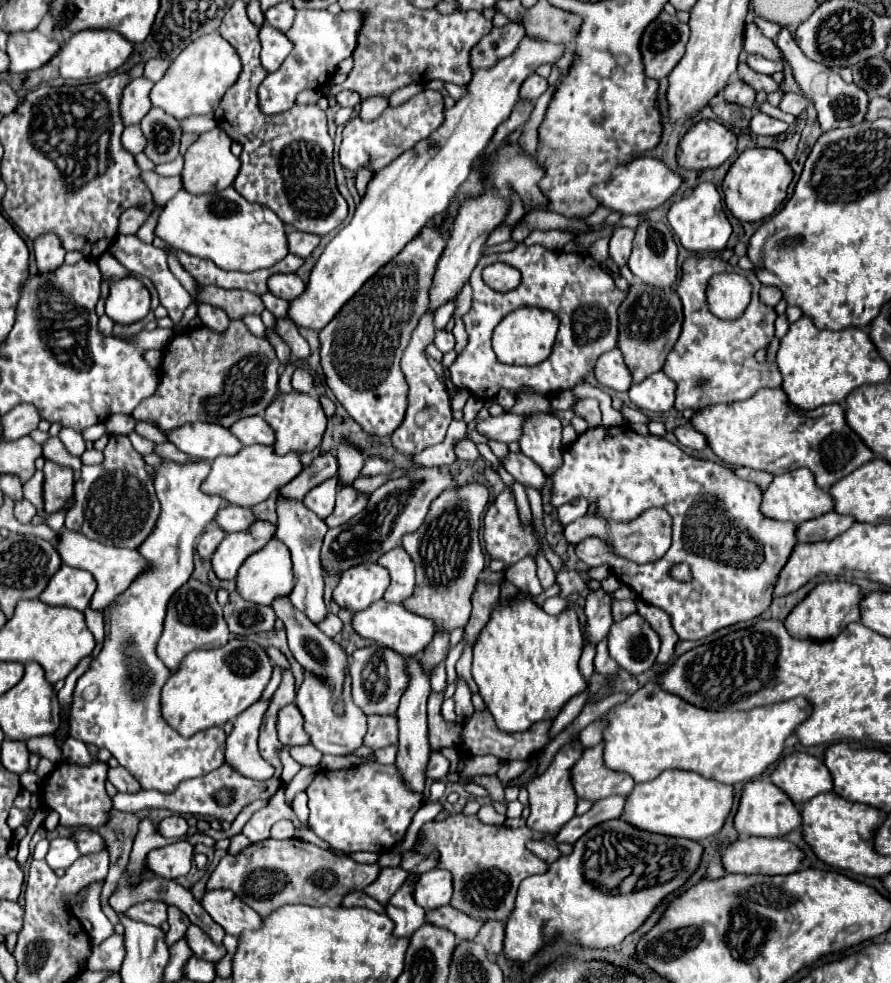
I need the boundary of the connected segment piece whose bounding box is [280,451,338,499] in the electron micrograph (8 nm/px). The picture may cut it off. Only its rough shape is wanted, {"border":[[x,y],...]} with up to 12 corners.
{"border":[[332,451],[320,453],[280,493],[304,495],[338,473]]}

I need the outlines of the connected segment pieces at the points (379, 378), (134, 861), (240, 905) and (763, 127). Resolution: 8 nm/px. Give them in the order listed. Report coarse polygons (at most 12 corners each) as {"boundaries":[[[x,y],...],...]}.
{"boundaries":[[[452,217],[432,219],[318,333],[326,383],[372,435],[408,405],[402,353]],[[148,819],[140,821],[140,831],[128,863],[128,873],[142,873],[146,855],[152,849],[187,840],[164,839],[156,825]],[[228,889],[206,891],[200,905],[238,937],[262,923]],[[754,113],[750,131],[756,135],[780,135],[788,125],[766,113]]]}

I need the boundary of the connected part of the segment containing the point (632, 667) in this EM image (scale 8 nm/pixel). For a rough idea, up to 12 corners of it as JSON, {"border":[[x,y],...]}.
{"border":[[638,613],[614,621],[610,657],[632,675],[648,671],[658,635]]}

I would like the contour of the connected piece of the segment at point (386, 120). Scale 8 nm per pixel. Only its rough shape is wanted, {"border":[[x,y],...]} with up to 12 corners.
{"border":[[424,89],[372,123],[350,119],[340,163],[380,171],[444,121]]}

